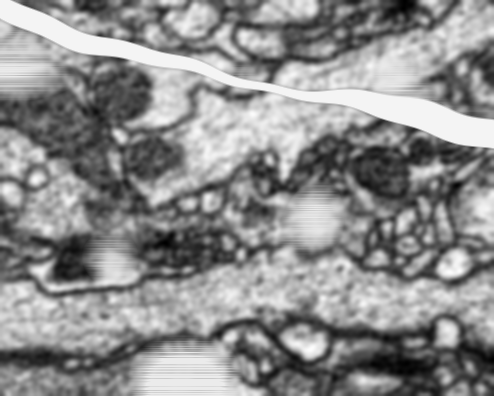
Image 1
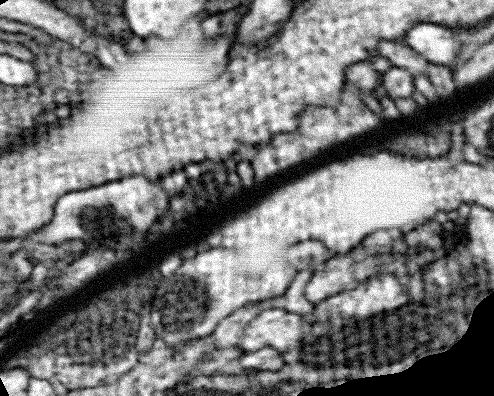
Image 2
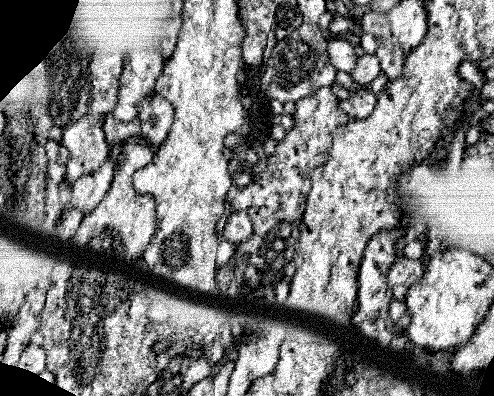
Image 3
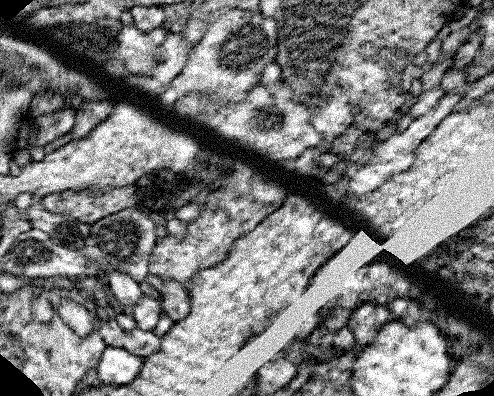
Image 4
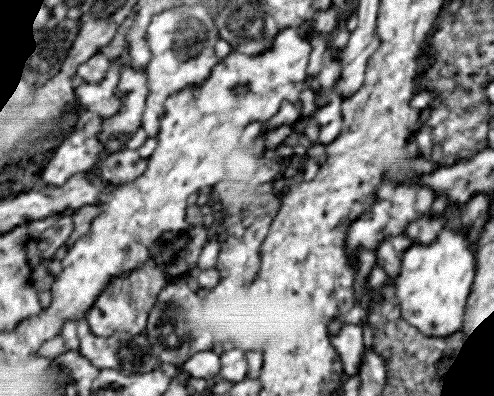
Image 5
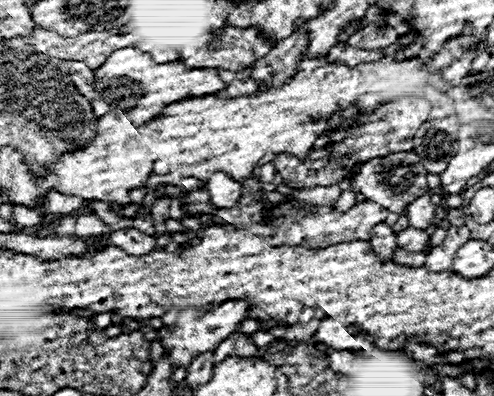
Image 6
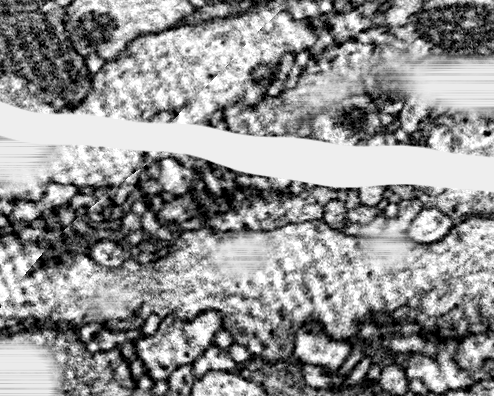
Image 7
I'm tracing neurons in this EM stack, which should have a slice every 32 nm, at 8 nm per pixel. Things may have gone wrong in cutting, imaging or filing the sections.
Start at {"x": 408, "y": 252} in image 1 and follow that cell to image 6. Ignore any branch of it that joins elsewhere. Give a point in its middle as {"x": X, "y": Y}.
{"x": 410, "y": 240}

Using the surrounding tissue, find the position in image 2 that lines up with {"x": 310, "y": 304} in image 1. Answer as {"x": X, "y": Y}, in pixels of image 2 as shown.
{"x": 281, "y": 52}

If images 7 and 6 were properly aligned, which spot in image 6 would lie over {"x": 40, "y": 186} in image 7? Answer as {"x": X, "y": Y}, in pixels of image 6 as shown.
{"x": 43, "y": 195}

